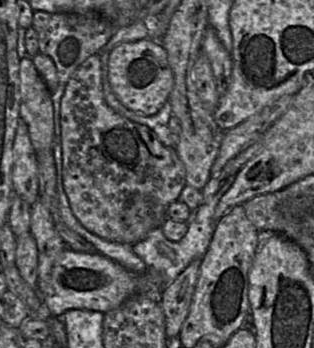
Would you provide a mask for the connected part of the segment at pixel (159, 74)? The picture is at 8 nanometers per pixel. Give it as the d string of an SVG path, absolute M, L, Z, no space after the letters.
M152 38L116 45L109 54L108 80L116 98L126 108L145 116L156 114L169 101L174 85L166 50L159 40Z

